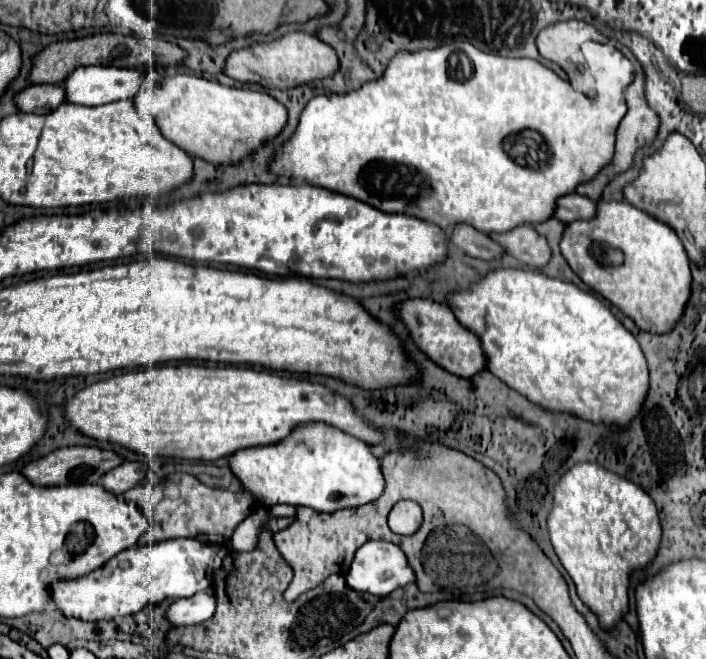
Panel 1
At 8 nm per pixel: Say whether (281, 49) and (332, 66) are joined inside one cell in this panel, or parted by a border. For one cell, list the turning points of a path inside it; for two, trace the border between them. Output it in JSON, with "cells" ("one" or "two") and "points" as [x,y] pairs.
{"cells":"one","points":[[303,63]]}

